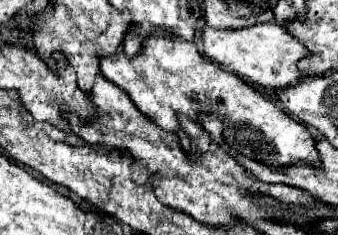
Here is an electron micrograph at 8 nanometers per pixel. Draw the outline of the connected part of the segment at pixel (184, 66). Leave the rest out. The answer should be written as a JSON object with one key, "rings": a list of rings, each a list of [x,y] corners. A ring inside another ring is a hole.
{"rings":[[[163,33],[149,35],[137,57],[119,53],[115,59],[103,59],[101,73],[111,83],[119,85],[145,117],[149,117],[163,131],[175,133],[185,153],[191,151],[191,139],[181,129],[177,115],[185,115],[191,121],[199,123],[201,115],[213,113],[223,123],[225,145],[253,161],[281,169],[301,161],[313,167],[321,165],[319,153],[315,149],[317,141],[305,125],[297,123],[291,115],[257,93],[235,73],[229,73],[217,63],[205,59],[197,51],[197,45],[191,41],[181,41],[173,35]],[[171,99],[177,103],[171,103]]]}

